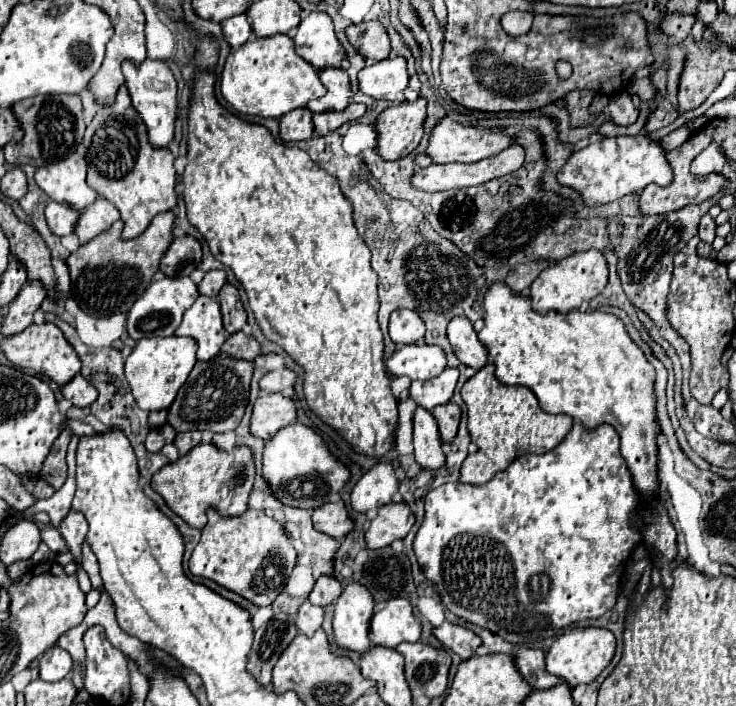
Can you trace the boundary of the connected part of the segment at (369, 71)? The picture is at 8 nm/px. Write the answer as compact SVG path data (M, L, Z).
M402 56L380 60L358 72L360 90L366 96L372 96L378 100L390 100L390 102L404 100L402 92L406 90L408 80L410 76L406 68L406 58Z

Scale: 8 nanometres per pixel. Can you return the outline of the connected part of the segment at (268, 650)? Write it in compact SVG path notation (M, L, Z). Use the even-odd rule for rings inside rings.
M276 614L266 624L256 630L252 652L250 652L250 672L268 686L272 680L272 668L278 662L280 654L296 638L298 628L290 614Z

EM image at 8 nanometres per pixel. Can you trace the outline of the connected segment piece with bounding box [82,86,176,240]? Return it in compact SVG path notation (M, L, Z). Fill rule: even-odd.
M120 86L112 104L98 108L86 128L82 148L86 150L88 162L88 186L120 210L124 240L140 236L158 212L166 212L176 206L174 154L170 148L150 146L146 124L134 110L126 86Z

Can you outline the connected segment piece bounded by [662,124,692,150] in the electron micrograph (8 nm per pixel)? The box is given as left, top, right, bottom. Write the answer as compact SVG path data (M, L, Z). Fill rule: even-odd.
M682 124L676 130L672 130L668 136L662 138L662 146L666 146L666 150L674 150L676 146L684 144L690 138L690 132L692 132L690 126L688 124Z

